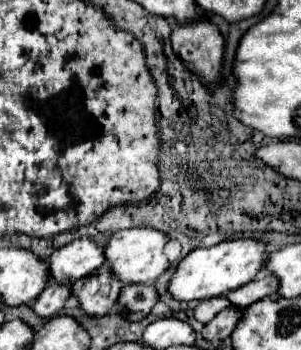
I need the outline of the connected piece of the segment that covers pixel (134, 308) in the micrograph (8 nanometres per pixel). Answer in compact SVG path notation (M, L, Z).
M125 285L119 295L119 307L127 313L127 319L139 321L151 313L151 309L159 303L159 293L155 285Z

